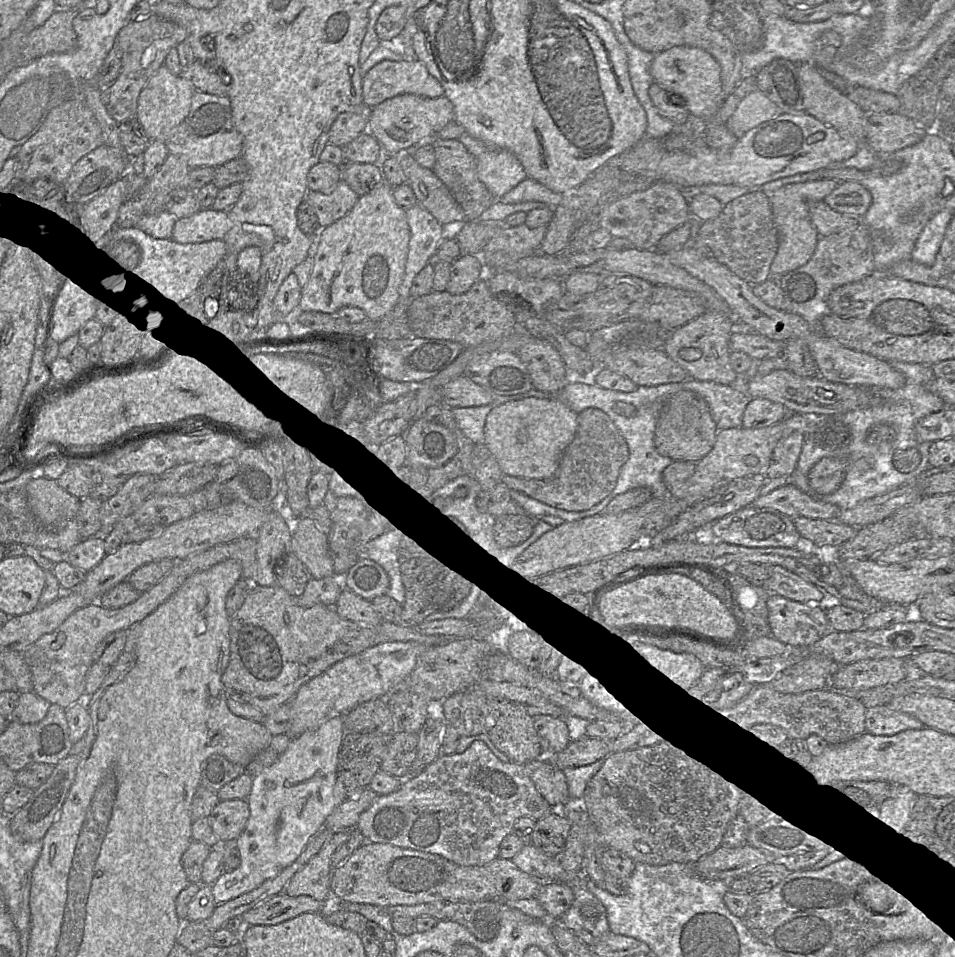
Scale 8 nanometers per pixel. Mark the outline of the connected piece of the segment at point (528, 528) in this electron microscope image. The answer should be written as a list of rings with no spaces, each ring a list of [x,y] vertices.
[[[528,514],[501,515],[493,518],[492,541],[498,545],[498,549],[512,549],[522,543],[525,545],[537,521],[546,522],[554,528],[565,523],[561,518],[551,515],[540,518],[534,518]]]

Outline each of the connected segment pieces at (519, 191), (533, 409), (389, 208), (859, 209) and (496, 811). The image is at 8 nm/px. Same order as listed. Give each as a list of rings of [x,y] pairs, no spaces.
[[[527,177],[496,201],[501,201],[504,204],[535,201],[542,202],[547,206],[555,208],[561,203],[564,196],[565,194],[551,191],[543,184]]]
[[[527,397],[494,407],[487,415],[484,445],[496,458],[503,474],[524,479],[551,479],[559,469],[564,450],[577,430],[577,413],[556,399]]]
[[[385,181],[381,182],[370,192],[362,196],[359,196],[356,204],[344,217],[340,218],[333,224],[320,230],[320,232],[316,236],[313,251],[311,252],[311,255],[309,255],[313,257],[313,268],[311,270],[306,285],[301,288],[301,297],[298,305],[298,310],[335,314],[340,308],[345,306],[358,307],[366,313],[367,318],[369,320],[373,322],[379,322],[399,302],[399,286],[403,280],[405,272],[405,266],[408,254],[408,245],[410,240],[410,229],[407,222],[406,210],[398,206],[394,200],[392,192],[393,188],[394,187],[390,186]]]
[[[846,181],[840,182],[823,202],[837,212],[862,217],[872,203],[872,195],[860,183]]]
[[[475,740],[461,753],[440,754],[420,773],[406,777],[395,792],[379,795],[361,813],[356,827],[366,842],[438,855],[460,866],[483,866],[499,857],[502,841],[512,833],[520,817],[529,816],[539,820],[552,809],[553,806],[523,772],[522,765],[501,761],[484,742]]]

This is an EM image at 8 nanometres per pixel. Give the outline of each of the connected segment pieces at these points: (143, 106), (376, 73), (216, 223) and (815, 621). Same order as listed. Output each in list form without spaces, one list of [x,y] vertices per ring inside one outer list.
[[[164,64],[153,74],[139,95],[135,116],[149,140],[165,141],[188,115],[195,90],[187,77],[175,76]]]
[[[384,60],[373,66],[362,77],[363,104],[373,108],[381,102],[400,94],[414,94],[427,98],[438,98],[444,95],[440,82],[431,76],[425,65],[419,60],[391,61]]]
[[[210,207],[176,219],[171,239],[181,244],[223,240],[229,228],[227,211]]]
[[[770,594],[767,609],[770,635],[789,647],[807,648],[830,630],[826,612],[818,605]]]

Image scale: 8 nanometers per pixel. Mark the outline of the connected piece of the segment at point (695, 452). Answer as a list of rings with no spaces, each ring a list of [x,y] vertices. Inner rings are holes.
[[[683,390],[671,395],[663,403],[656,422],[654,446],[660,455],[673,461],[698,462],[712,450],[718,431],[706,401],[692,391]]]

